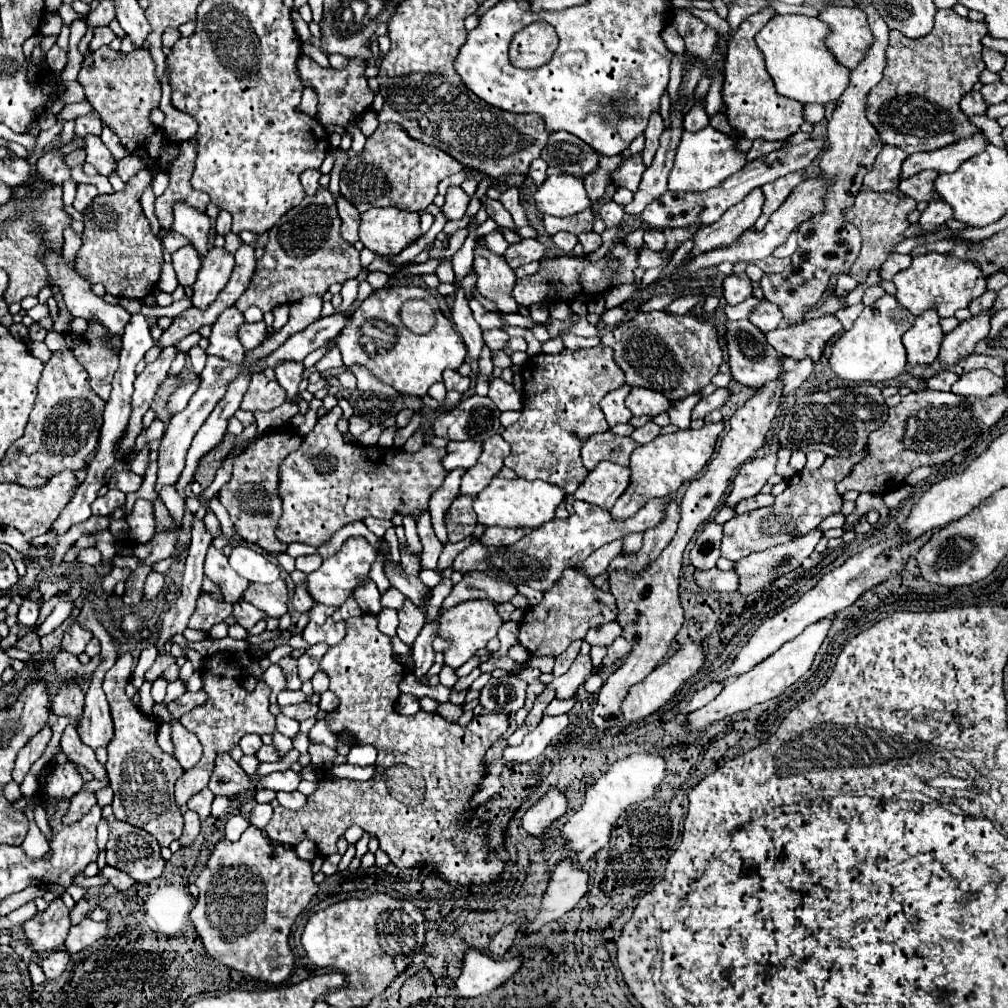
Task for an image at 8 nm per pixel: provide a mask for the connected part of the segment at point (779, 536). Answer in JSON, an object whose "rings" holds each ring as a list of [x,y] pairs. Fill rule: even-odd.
{"rings":[[[860,450],[854,456],[840,458],[840,456],[828,456],[824,464],[818,470],[800,470],[788,480],[788,488],[776,496],[776,502],[766,508],[758,508],[746,514],[736,514],[732,520],[724,524],[724,538],[722,538],[722,556],[728,560],[744,558],[750,552],[760,552],[776,544],[784,544],[794,536],[802,536],[810,532],[812,528],[820,526],[822,520],[826,520],[832,514],[842,512],[842,496],[836,490],[836,482],[844,480],[850,470],[866,456],[866,450]]]}

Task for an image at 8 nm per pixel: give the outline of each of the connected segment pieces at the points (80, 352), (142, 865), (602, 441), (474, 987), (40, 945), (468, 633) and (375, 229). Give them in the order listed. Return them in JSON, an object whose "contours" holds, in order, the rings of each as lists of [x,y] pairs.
{"contours":[[[[88,320],[88,330],[82,334],[82,342],[74,348],[74,358],[90,376],[92,390],[106,400],[110,396],[112,376],[118,368],[120,336],[112,336],[98,320]]],[[[120,820],[110,822],[106,862],[108,866],[126,872],[136,882],[150,882],[162,874],[166,864],[160,854],[160,844],[152,834]]],[[[608,430],[602,434],[594,434],[586,440],[586,444],[582,446],[582,462],[588,470],[594,470],[594,466],[602,460],[628,466],[634,448],[636,442],[630,436],[618,436]]],[[[470,946],[462,956],[460,968],[460,976],[454,980],[458,996],[476,998],[508,982],[522,968],[522,958],[516,956],[510,960],[494,960],[478,948]]],[[[56,898],[44,912],[38,912],[24,924],[24,932],[36,952],[50,952],[62,946],[70,926],[70,910],[62,898]]],[[[468,600],[460,602],[458,606],[444,610],[440,616],[440,636],[442,638],[452,638],[452,646],[444,650],[444,662],[450,668],[460,668],[466,660],[470,660],[478,650],[486,648],[488,640],[496,636],[498,628],[502,626],[502,618],[496,612],[496,604],[490,600]]],[[[374,208],[362,214],[360,240],[378,256],[396,256],[422,236],[420,214],[398,208]]]]}

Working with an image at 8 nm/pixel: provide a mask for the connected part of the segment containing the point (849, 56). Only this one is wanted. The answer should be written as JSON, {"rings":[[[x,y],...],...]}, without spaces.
{"rings":[[[830,4],[820,10],[818,18],[830,26],[830,34],[824,40],[830,54],[842,66],[854,68],[862,60],[866,46],[870,46],[870,28],[866,16],[856,6],[848,8]]]}

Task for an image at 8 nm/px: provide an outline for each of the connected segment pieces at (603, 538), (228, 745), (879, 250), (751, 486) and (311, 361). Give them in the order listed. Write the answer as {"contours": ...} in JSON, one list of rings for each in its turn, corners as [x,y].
{"contours":[[[[668,498],[650,500],[632,518],[626,518],[626,520],[614,520],[614,518],[610,518],[610,514],[606,510],[576,500],[574,502],[574,514],[570,514],[566,520],[554,518],[554,520],[530,530],[520,542],[516,542],[512,546],[486,548],[484,544],[474,542],[472,546],[468,546],[466,550],[462,550],[456,556],[452,570],[460,572],[460,574],[468,574],[468,572],[478,570],[486,576],[492,576],[492,578],[498,578],[504,582],[512,582],[514,586],[528,584],[534,590],[546,592],[562,576],[564,568],[578,566],[578,562],[588,558],[600,546],[604,546],[616,538],[624,538],[626,534],[644,532],[650,526],[656,526],[662,520],[662,510],[664,510],[666,500]]],[[[214,652],[208,658],[204,658],[204,668],[202,668],[202,690],[208,694],[208,700],[202,706],[192,708],[188,714],[184,714],[180,720],[182,724],[198,736],[198,740],[204,746],[204,754],[200,762],[186,770],[182,778],[176,782],[176,804],[184,806],[190,796],[198,794],[208,786],[208,778],[214,770],[214,760],[218,754],[230,754],[234,746],[238,746],[240,738],[244,734],[272,734],[276,732],[276,718],[270,714],[270,686],[266,682],[258,682],[256,688],[250,692],[244,688],[244,668],[240,666],[240,660],[236,654],[228,652]]],[[[862,190],[856,196],[856,202],[852,208],[844,210],[844,218],[846,222],[854,224],[860,234],[862,234],[862,247],[856,262],[850,268],[850,276],[862,284],[866,282],[870,270],[878,270],[892,254],[898,242],[904,240],[904,232],[908,230],[910,222],[908,222],[908,212],[912,212],[916,208],[916,200],[906,198],[904,194],[900,194],[900,190],[892,190],[890,194],[870,194],[866,190]]],[[[768,454],[764,458],[748,460],[746,464],[742,464],[738,474],[736,474],[736,478],[734,478],[734,488],[732,488],[730,496],[726,498],[726,504],[736,506],[740,500],[758,494],[760,488],[774,474],[776,462],[778,462],[778,456],[776,454]]],[[[394,286],[394,290],[380,290],[372,294],[360,310],[354,312],[350,322],[342,328],[342,332],[330,338],[322,348],[314,350],[304,358],[304,366],[314,366],[334,344],[342,352],[344,366],[350,368],[354,364],[364,366],[372,372],[380,382],[392,386],[402,394],[424,396],[434,382],[442,382],[442,372],[446,368],[458,368],[466,356],[466,344],[462,336],[454,330],[454,324],[442,314],[436,314],[436,324],[428,334],[410,332],[400,320],[400,308],[406,300],[410,300],[410,291],[427,291],[419,286]]]]}

